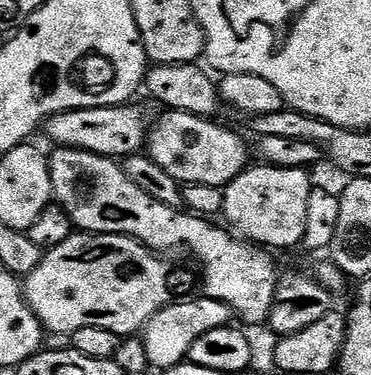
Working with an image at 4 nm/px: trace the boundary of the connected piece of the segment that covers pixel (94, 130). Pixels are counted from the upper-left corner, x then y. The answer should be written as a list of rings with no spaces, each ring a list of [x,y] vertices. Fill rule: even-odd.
[[[118,106],[116,108],[80,108],[71,112],[60,112],[54,116],[50,116],[45,121],[44,131],[49,131],[49,136],[54,140],[54,145],[63,148],[78,148],[84,152],[94,152],[100,156],[110,158],[122,158],[121,156],[129,156],[132,152],[137,152],[146,147],[147,137],[151,131],[150,121],[145,121],[145,116],[139,109],[134,106]]]

